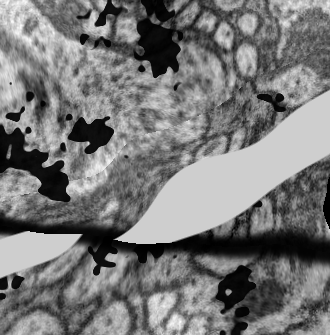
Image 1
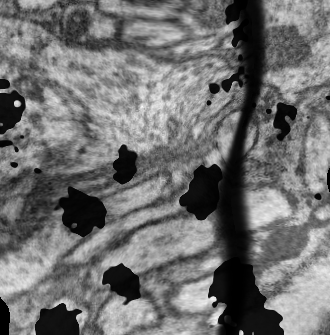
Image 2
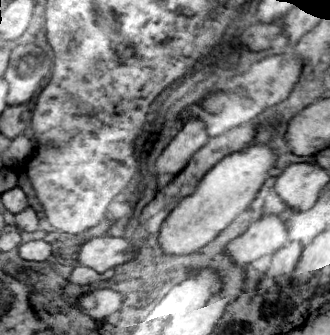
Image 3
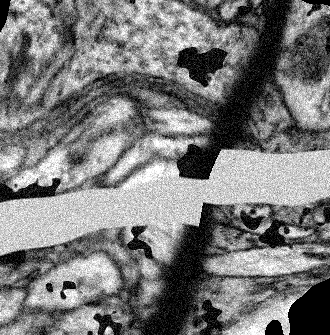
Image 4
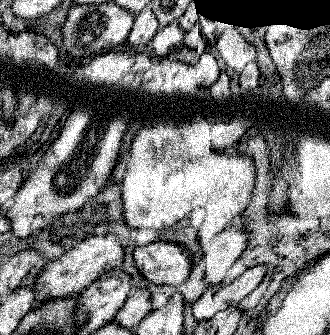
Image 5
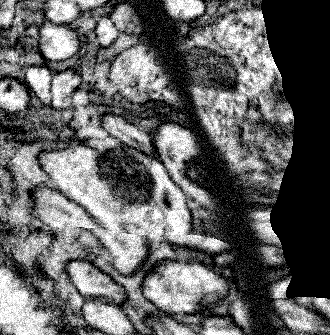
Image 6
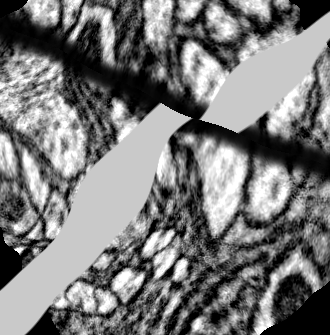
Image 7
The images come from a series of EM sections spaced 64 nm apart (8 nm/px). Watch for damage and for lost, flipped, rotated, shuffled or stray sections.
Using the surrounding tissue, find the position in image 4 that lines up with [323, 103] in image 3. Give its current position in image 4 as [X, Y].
[35, 279]

